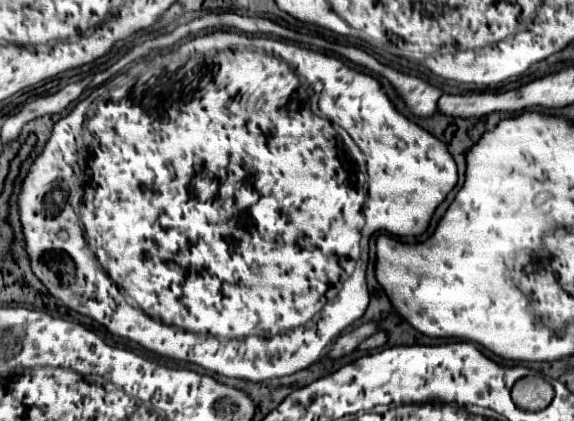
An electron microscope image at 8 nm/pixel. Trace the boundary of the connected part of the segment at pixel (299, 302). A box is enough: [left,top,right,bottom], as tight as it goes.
[17,31,457,383]

